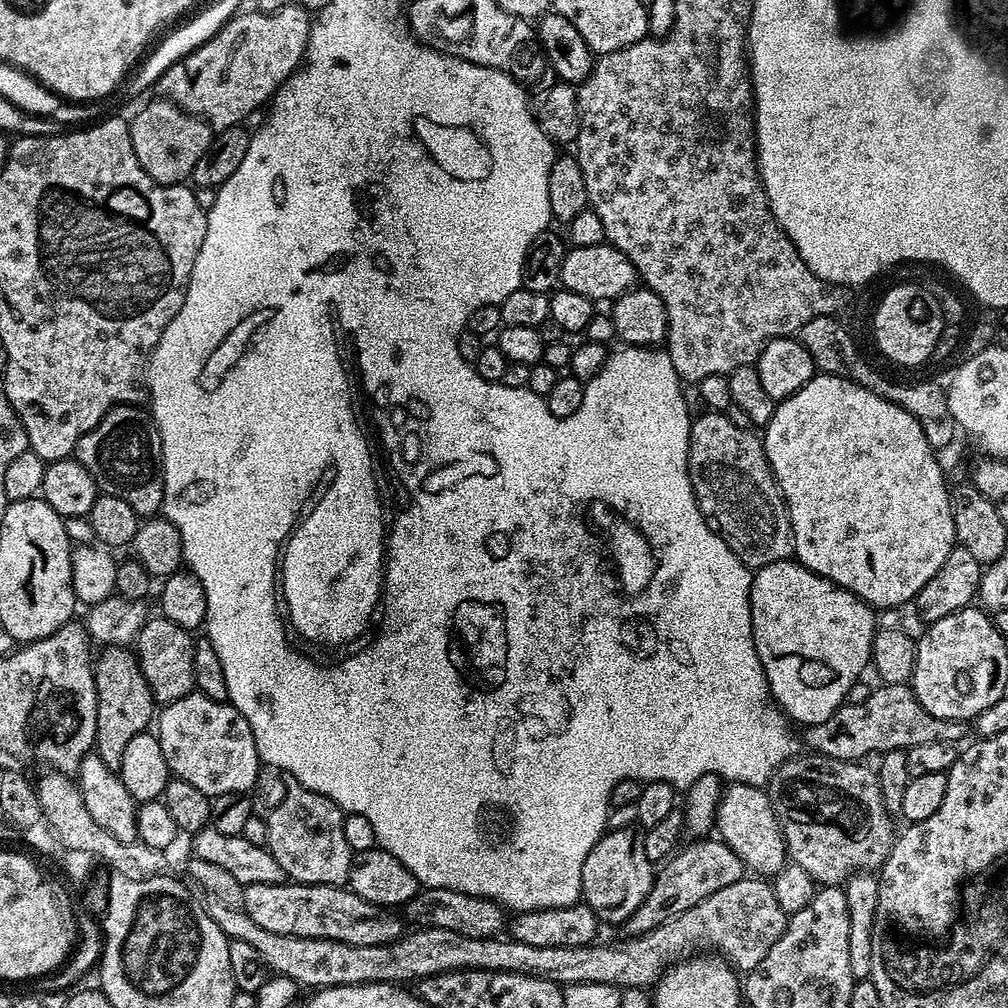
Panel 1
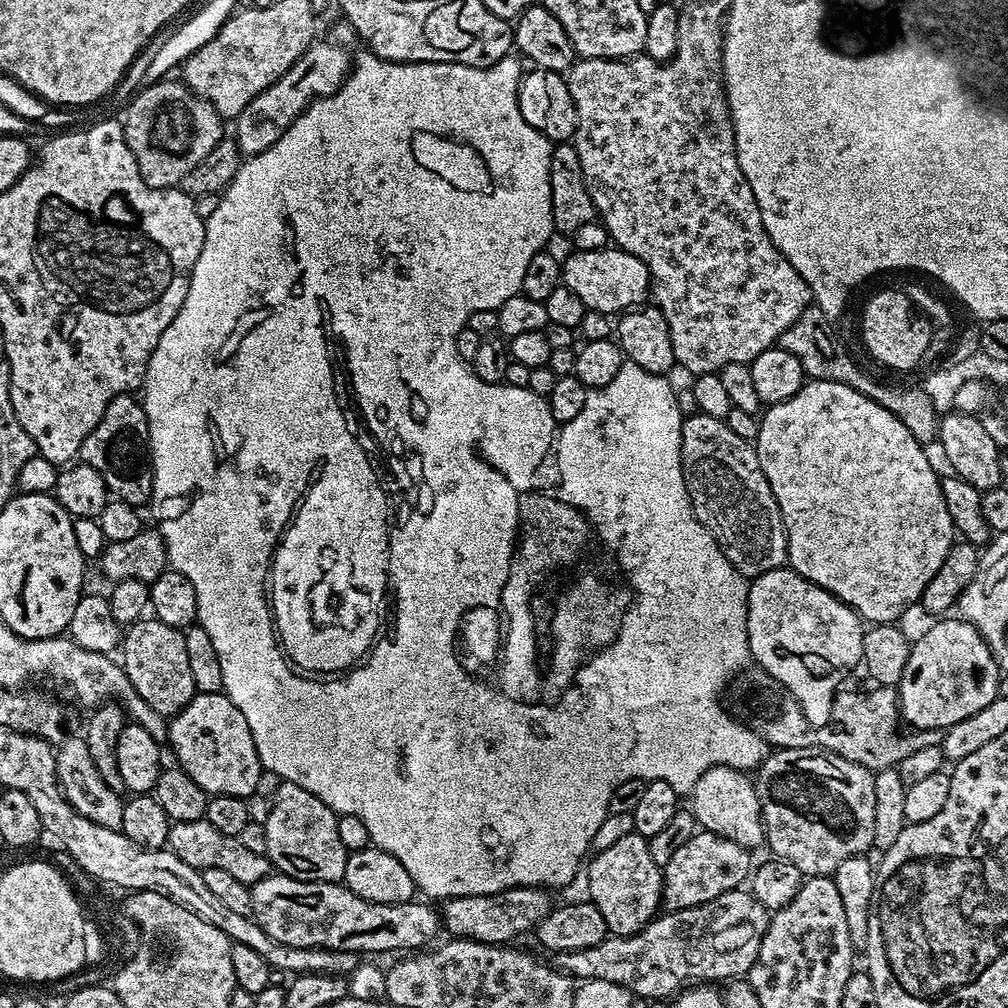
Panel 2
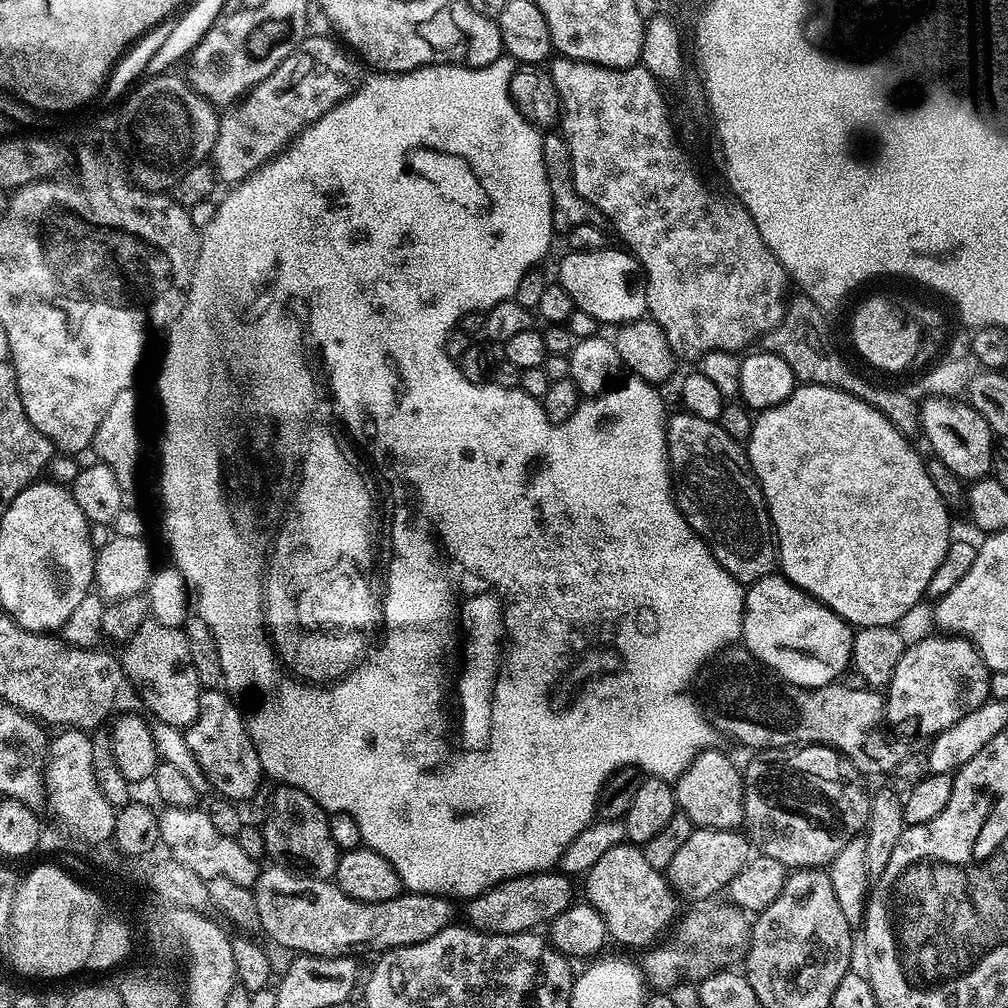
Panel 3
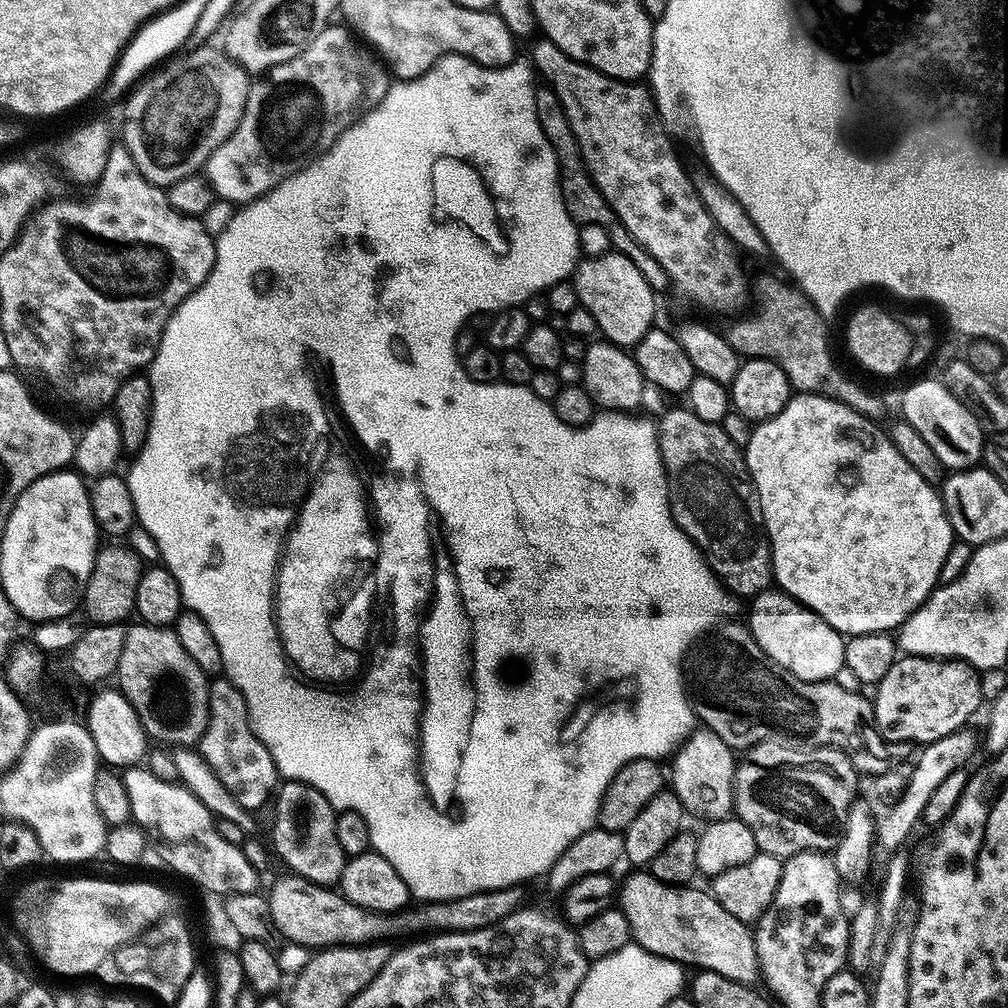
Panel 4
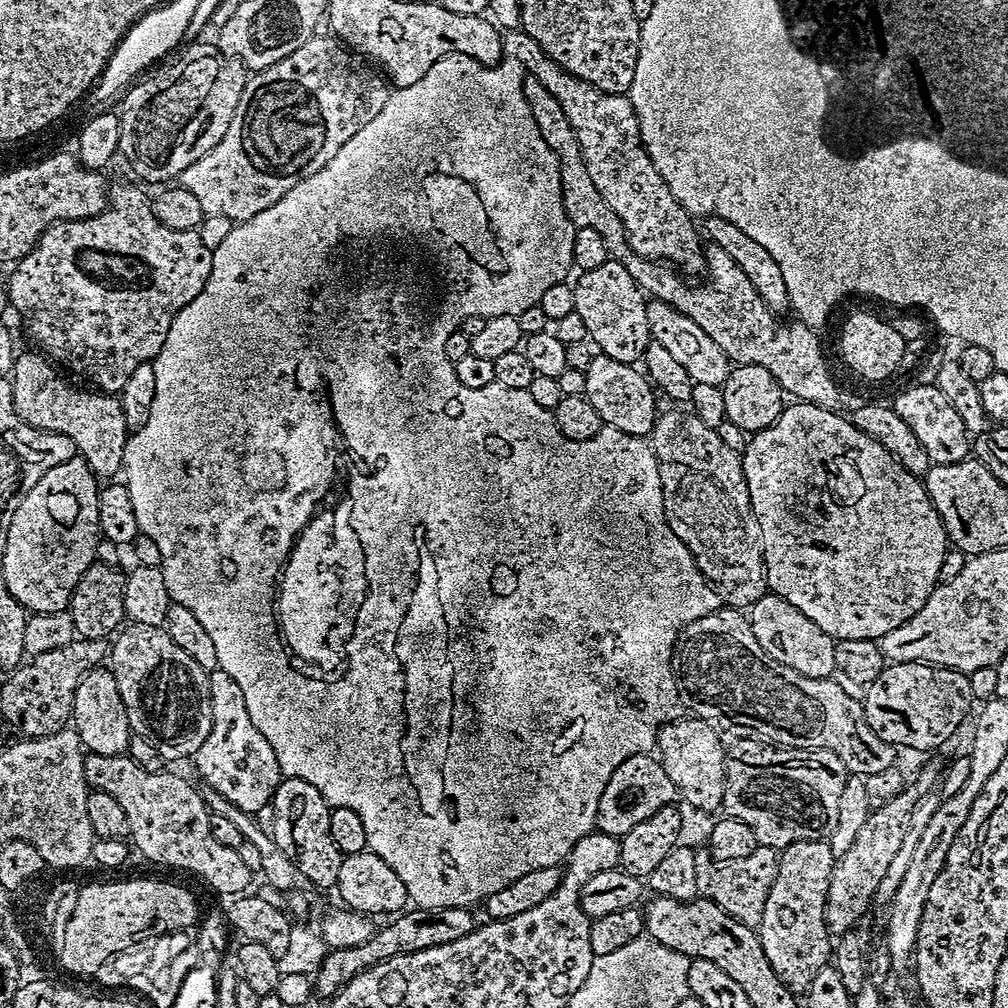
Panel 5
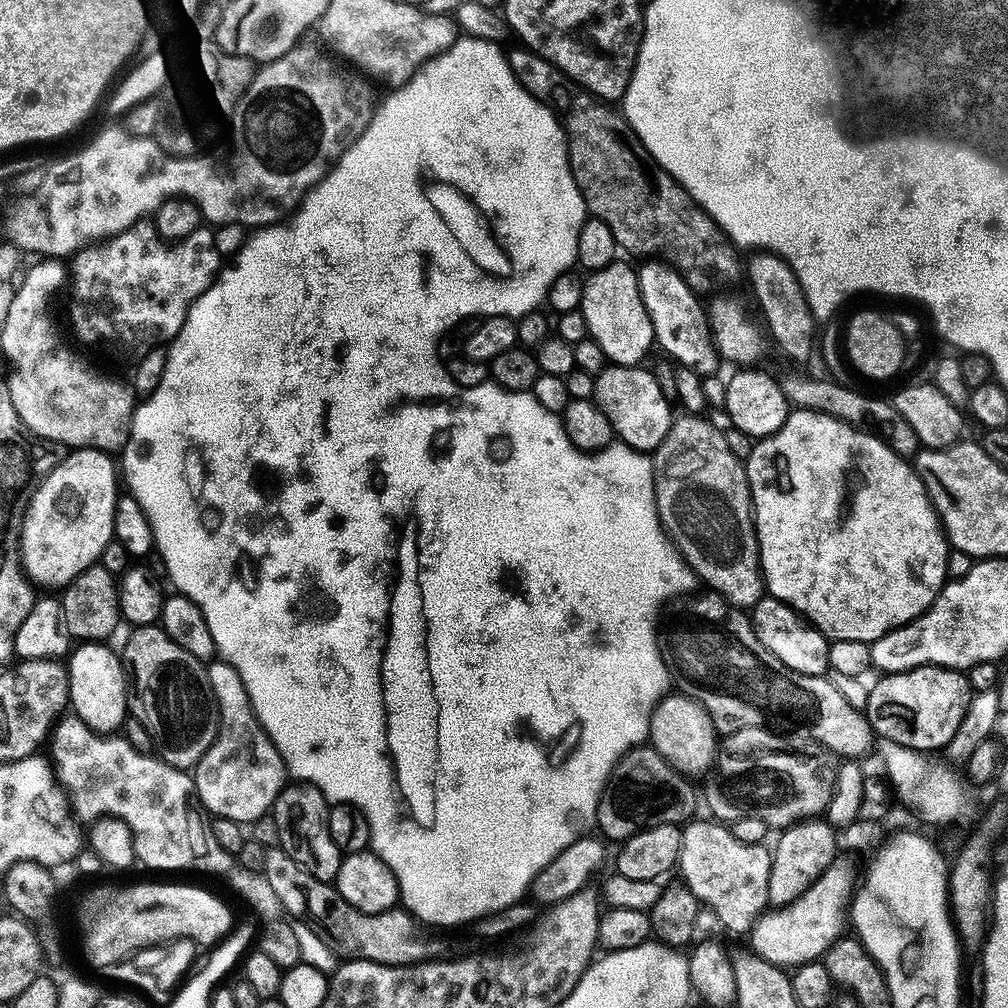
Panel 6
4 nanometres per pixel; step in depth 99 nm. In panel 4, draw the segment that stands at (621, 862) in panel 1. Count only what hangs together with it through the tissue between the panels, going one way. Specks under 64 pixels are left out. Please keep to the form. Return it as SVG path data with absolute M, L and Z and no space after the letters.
M632 870L618 888L618 907L626 914L626 922L632 931L632 940L650 954L676 960L679 964L706 972L717 972L739 984L755 985L761 979L760 963L756 953L753 929L744 924L730 910L726 910L712 897L711 891L693 886L667 884L652 876L648 870Z

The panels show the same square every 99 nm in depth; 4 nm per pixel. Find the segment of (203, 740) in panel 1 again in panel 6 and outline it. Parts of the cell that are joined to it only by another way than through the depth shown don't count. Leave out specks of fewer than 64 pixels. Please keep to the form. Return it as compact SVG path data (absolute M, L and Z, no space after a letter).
M219 658L213 659L207 669L220 715L220 729L210 750L194 766L196 793L205 813L249 826L273 811L280 791L286 786L284 763L254 714L250 694L246 694L238 670Z

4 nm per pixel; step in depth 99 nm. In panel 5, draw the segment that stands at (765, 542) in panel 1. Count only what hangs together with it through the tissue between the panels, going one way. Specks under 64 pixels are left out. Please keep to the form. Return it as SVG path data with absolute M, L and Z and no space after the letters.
M685 410L685 412L661 411L657 415L656 425L652 427L650 443L652 449L656 451L656 457L658 458L658 470L662 478L664 513L666 514L666 522L670 526L670 530L674 530L674 534L678 534L678 538L682 538L684 545L692 551L692 557L698 562L698 570L702 570L704 577L711 582L721 601L727 607L741 610L751 609L752 604L758 602L758 598L769 595L770 589L768 586L768 573L764 571L764 535L750 502L750 490L746 486L746 474L744 473L744 462L741 453L730 450L730 446L726 446L726 442L722 442L722 438L717 434L716 429L706 426L706 422L702 422L702 418L698 418L688 410Z

